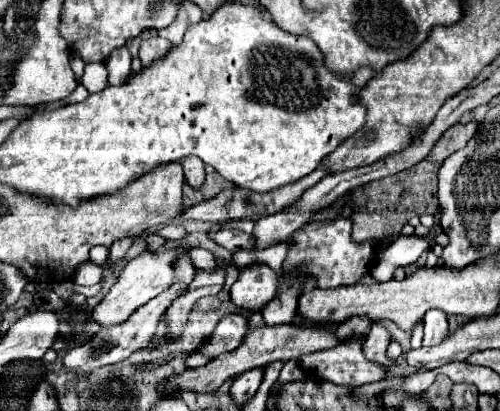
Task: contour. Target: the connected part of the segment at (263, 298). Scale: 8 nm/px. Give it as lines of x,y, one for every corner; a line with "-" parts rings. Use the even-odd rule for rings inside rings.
254,264
240,270
232,286
232,302
244,308
260,308
276,296
278,274
266,264

